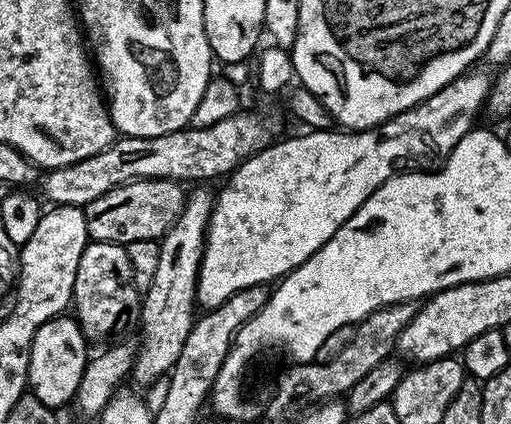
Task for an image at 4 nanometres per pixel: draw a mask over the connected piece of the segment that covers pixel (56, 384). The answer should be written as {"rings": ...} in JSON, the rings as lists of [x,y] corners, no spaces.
{"rings":[[[61,316],[46,320],[34,332],[30,348],[27,389],[42,404],[53,408],[64,408],[75,399],[84,369],[90,359],[90,344],[84,339],[79,322],[72,316]]]}

